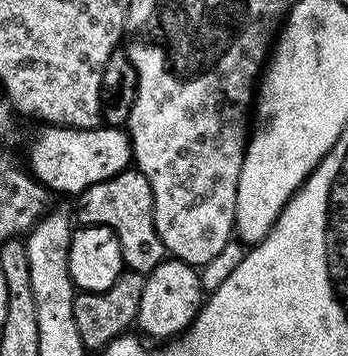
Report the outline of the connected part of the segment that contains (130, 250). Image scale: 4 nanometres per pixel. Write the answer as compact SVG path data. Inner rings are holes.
M130 168L122 174L111 176L111 180L91 184L91 188L76 195L75 202L75 218L81 226L106 226L111 228L111 232L115 232L122 263L128 269L147 275L165 261L165 245L163 240L159 240L159 232L155 232L151 184L147 184L147 176L143 176L140 170Z

